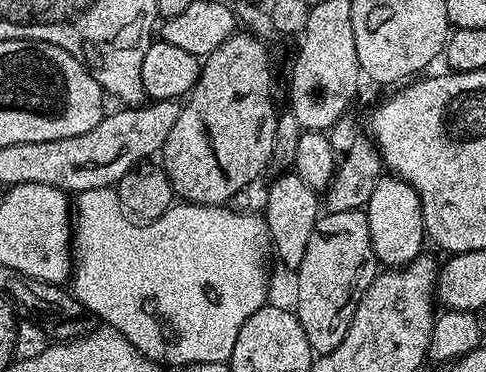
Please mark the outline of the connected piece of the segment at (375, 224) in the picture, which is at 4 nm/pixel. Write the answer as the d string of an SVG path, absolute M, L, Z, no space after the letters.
M383 178L375 185L373 194L369 198L365 209L369 234L371 235L371 249L375 252L376 261L383 266L402 266L411 263L416 256L424 251L425 233L423 230L423 207L419 196L412 184L398 178Z

